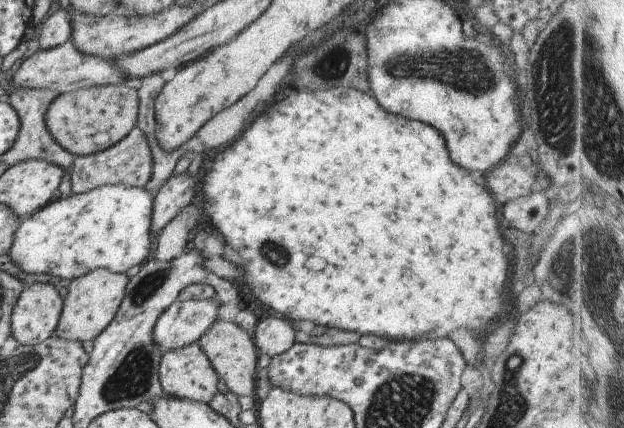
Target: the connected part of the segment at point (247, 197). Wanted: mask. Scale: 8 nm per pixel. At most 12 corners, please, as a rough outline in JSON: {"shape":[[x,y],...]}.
{"shape":[[294,88],[201,211],[284,318],[393,341],[513,299],[431,125]]}

